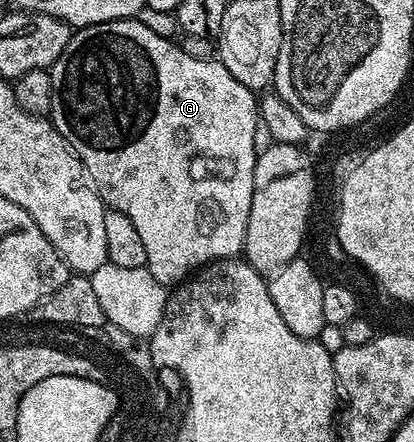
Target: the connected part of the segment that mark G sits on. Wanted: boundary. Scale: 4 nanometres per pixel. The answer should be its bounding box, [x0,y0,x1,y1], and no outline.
[49,18,259,285]

